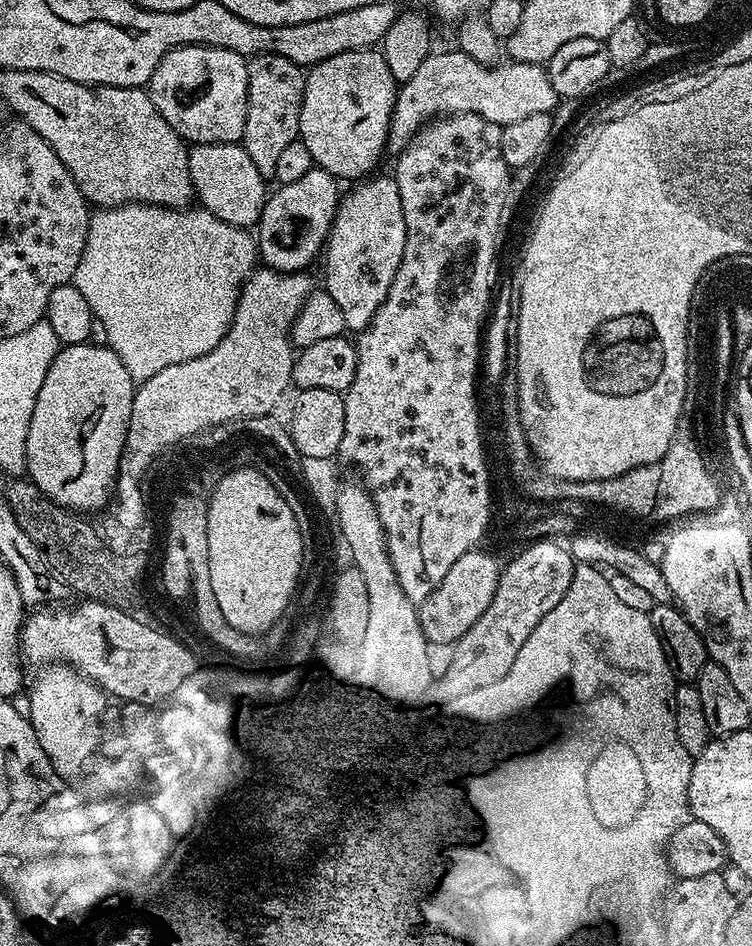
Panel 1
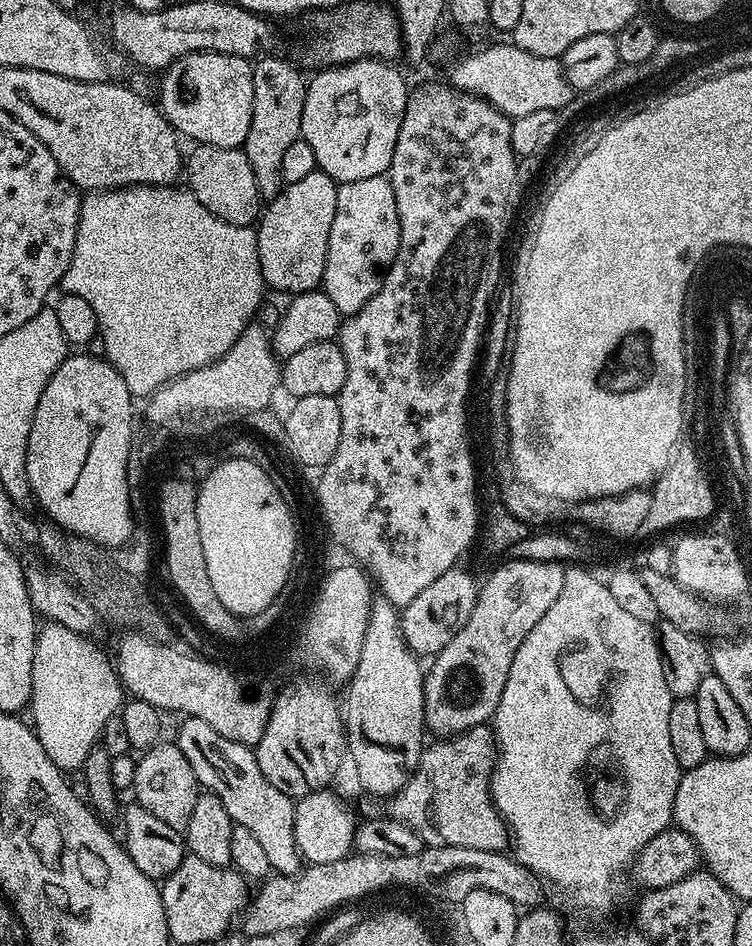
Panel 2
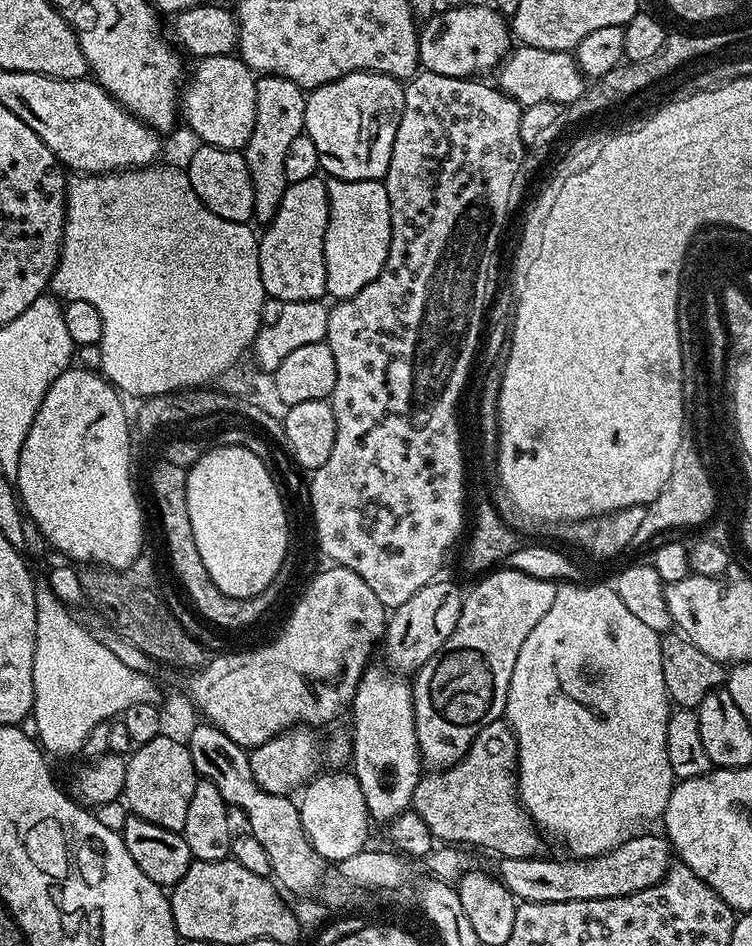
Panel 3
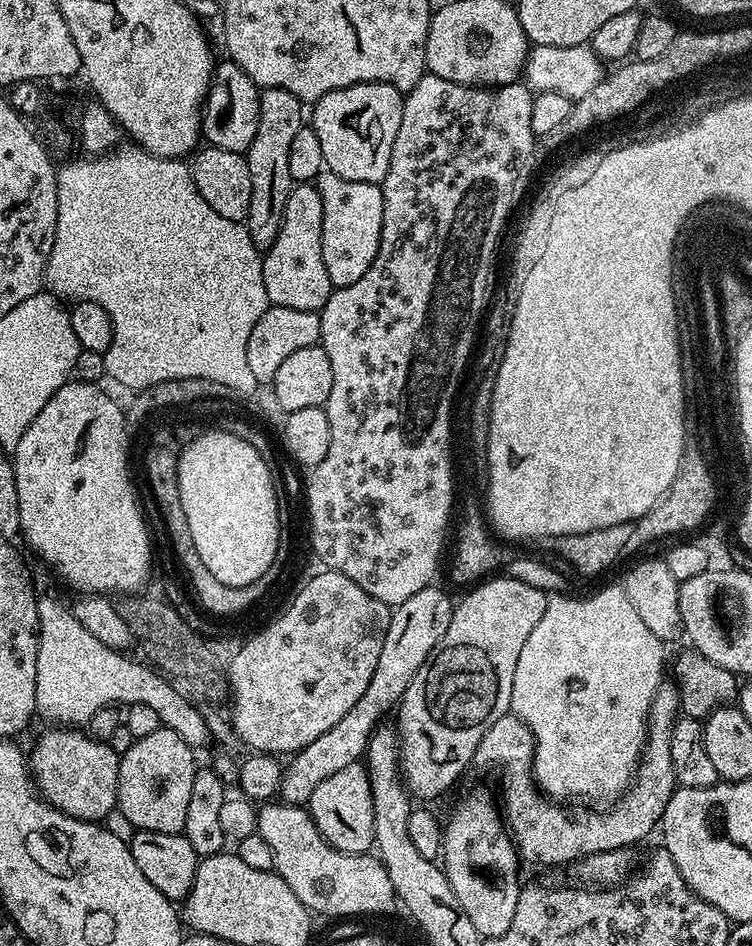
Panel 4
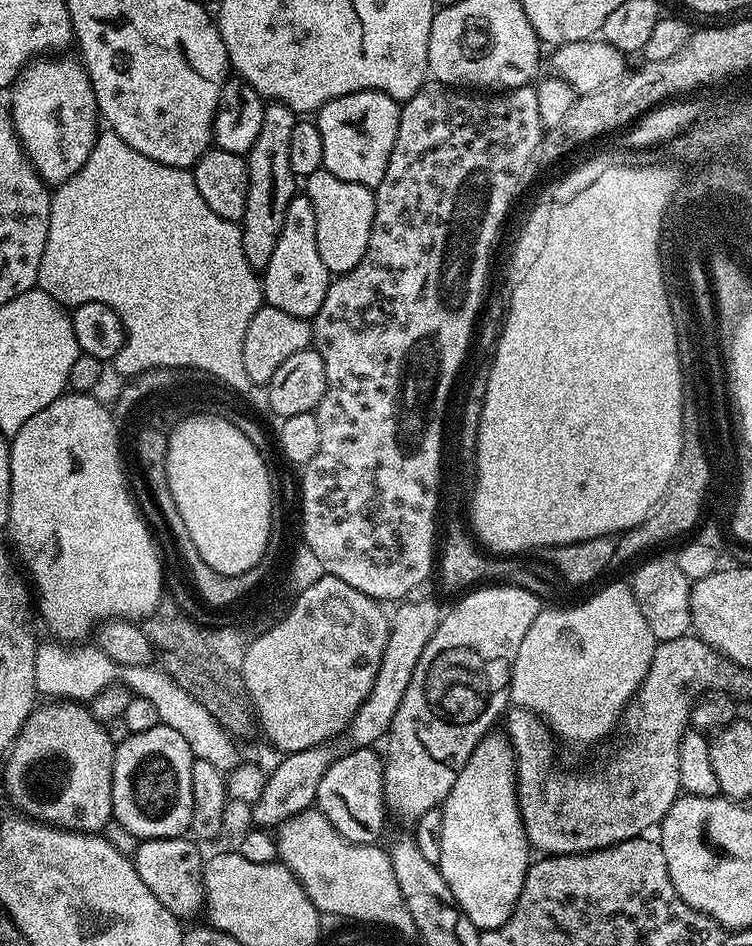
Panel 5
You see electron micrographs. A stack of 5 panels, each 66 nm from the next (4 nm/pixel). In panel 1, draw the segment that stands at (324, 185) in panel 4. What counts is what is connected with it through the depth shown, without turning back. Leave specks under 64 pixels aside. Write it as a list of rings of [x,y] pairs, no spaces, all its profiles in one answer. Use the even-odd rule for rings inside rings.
[[[391,175],[372,179],[357,183],[353,192],[343,193],[323,257],[323,291],[328,292],[338,310],[342,310],[345,329],[352,331],[353,328],[356,334],[368,327],[376,311],[386,302],[406,250],[406,218],[402,214],[398,182]]]

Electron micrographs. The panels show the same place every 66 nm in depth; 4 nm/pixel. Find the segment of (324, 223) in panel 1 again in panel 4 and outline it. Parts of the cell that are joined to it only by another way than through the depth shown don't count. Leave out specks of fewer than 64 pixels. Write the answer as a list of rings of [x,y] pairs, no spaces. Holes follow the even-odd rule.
[[[315,183],[296,184],[290,198],[286,198],[286,210],[282,214],[282,226],[278,238],[263,253],[262,278],[266,282],[269,305],[290,306],[290,310],[319,312],[326,306],[332,293],[330,274],[326,274],[326,262],[322,262],[322,196]]]

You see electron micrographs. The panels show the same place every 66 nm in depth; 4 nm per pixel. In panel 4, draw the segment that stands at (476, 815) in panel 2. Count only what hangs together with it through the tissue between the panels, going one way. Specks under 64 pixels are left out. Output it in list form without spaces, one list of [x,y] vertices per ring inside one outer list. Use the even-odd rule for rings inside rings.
[[[661,683],[648,711],[648,741],[644,743],[644,753],[640,755],[640,767],[634,783],[615,806],[609,807],[612,808],[609,812],[591,812],[588,806],[565,806],[541,792],[532,772],[536,739],[528,724],[517,716],[509,714],[498,718],[498,722],[482,734],[474,764],[477,769],[489,768],[500,775],[502,819],[521,861],[567,866],[582,856],[619,848],[631,849],[632,844],[657,831],[666,802],[670,802],[678,787],[674,762],[670,762],[670,738],[680,712],[680,694],[675,683],[668,683]]]

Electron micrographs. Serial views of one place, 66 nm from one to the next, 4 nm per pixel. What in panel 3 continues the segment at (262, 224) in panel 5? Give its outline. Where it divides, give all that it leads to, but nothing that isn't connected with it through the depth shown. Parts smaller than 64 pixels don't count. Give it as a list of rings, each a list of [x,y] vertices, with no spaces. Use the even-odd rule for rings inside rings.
[[[256,76],[254,134],[250,134],[250,142],[242,151],[254,186],[254,217],[257,221],[272,220],[282,202],[282,194],[289,185],[286,178],[286,150],[290,142],[294,142],[294,138],[298,138],[304,132],[305,118],[305,89],[290,82],[290,78]]]

